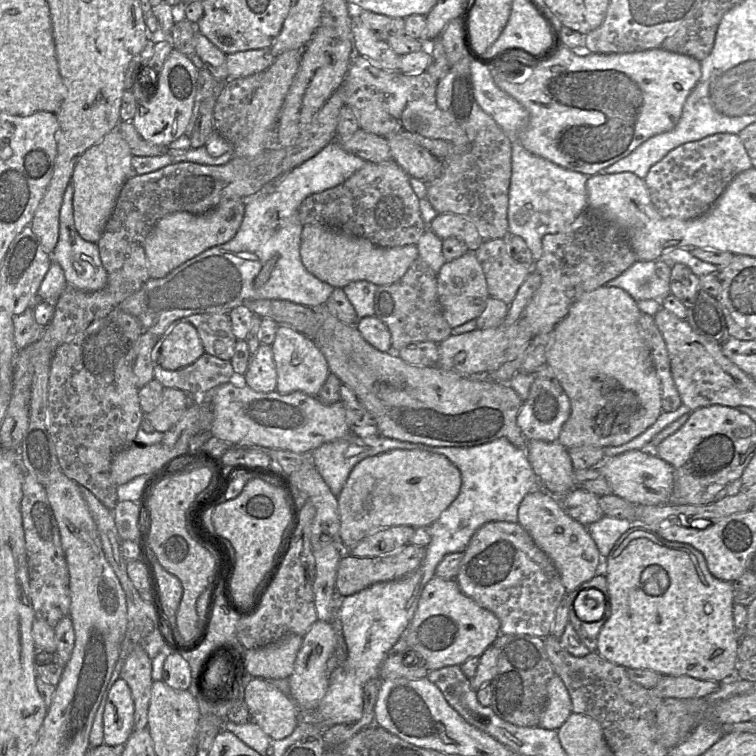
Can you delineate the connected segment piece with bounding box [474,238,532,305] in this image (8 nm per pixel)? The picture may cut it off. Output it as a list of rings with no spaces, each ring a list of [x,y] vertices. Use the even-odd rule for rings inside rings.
[[[507,238],[485,240],[474,253],[482,266],[490,297],[510,305],[532,267],[511,257]]]

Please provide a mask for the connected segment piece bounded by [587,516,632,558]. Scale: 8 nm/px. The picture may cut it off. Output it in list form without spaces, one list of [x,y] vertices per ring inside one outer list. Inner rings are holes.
[[[603,516],[587,526],[602,558],[608,556],[616,541],[631,528],[631,523],[626,519]]]

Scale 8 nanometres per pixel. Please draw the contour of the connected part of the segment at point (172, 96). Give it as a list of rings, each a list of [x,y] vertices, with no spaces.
[[[176,49],[169,53],[157,75],[156,89],[148,100],[137,104],[131,121],[143,140],[167,148],[185,133],[195,103],[197,76],[198,69],[188,56]]]

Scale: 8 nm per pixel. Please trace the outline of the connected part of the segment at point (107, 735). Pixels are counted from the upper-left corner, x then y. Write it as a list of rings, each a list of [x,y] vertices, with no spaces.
[[[118,678],[108,692],[103,713],[103,738],[108,746],[124,745],[132,734],[134,701],[131,690]]]

